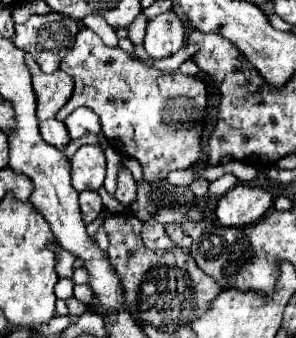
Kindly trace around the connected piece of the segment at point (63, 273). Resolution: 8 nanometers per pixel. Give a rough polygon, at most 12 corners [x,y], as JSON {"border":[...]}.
{"border":[[52,241],[58,251],[56,273],[72,279],[74,255]]}

